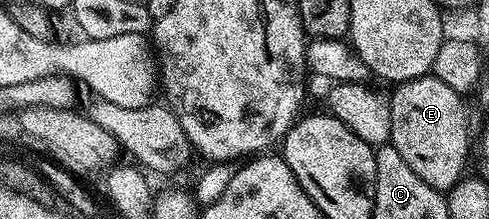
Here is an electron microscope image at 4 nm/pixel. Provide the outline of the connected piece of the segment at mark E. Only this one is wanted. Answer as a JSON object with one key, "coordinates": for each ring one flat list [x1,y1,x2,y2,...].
{"coordinates":[[434,76,401,82,392,90,395,91,389,94,393,116,390,145,401,152,401,160,405,160,405,164,409,164,409,168,413,168,413,172,425,180,425,184,435,190,450,191,464,177,463,169,467,166,467,110,463,107,464,95,449,88,449,84,441,84,441,80]]}

